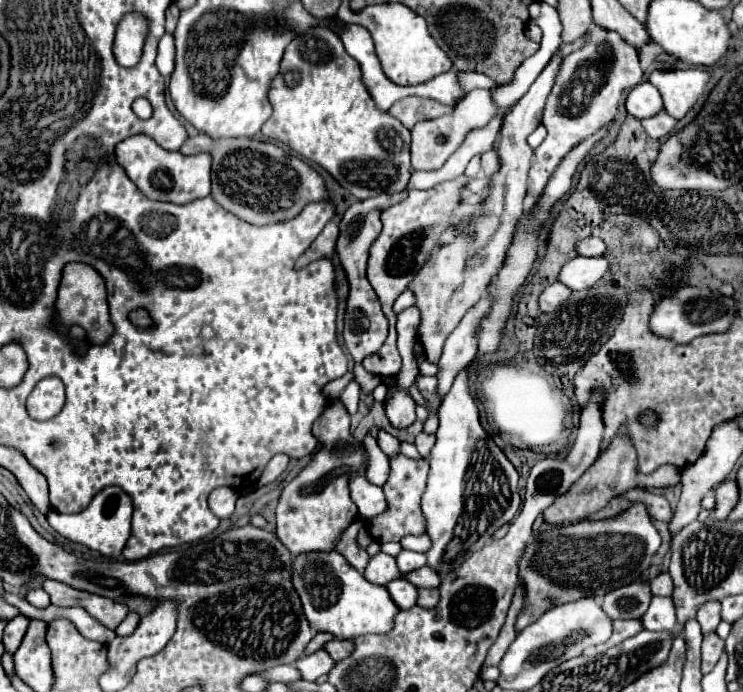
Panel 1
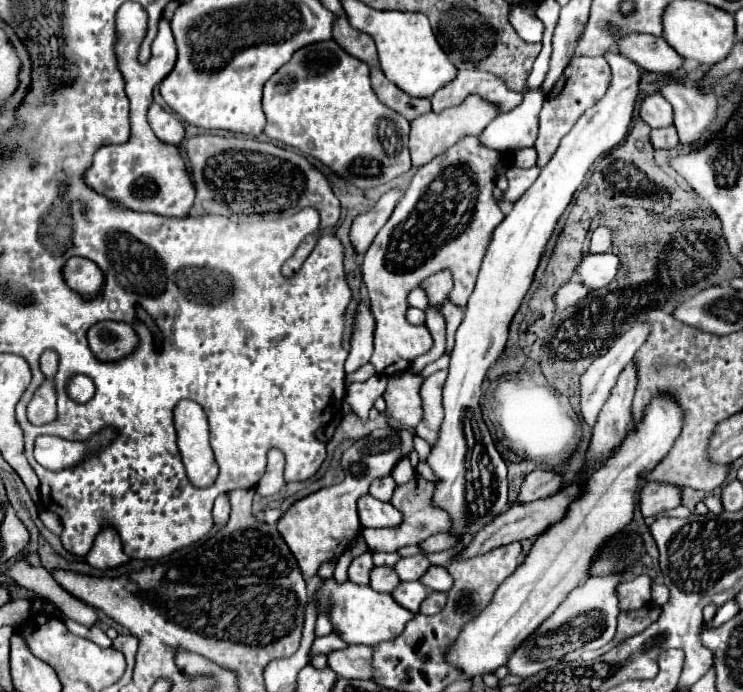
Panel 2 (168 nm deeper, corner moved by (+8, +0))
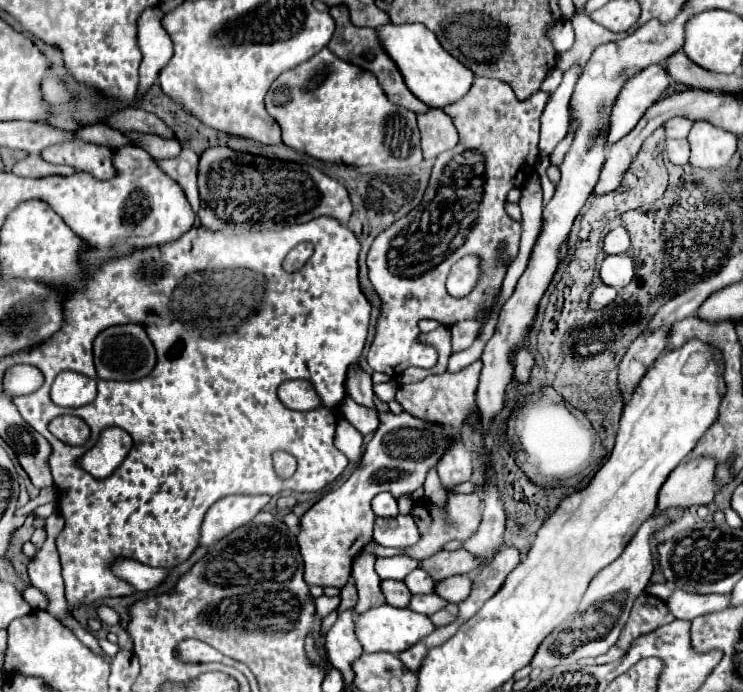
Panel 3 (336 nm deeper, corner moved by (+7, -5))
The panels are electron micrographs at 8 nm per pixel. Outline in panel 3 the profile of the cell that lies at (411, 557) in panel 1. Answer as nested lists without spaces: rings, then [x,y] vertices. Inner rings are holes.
[[[420,568],[410,572],[406,576],[404,584],[408,586],[408,590],[412,594],[430,594],[430,592],[434,592],[434,586],[436,586],[436,582],[432,578],[428,578],[428,574],[424,574],[424,570],[420,570]]]

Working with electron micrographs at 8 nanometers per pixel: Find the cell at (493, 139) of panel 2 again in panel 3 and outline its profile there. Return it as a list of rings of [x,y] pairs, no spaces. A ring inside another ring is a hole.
[[[554,68],[554,70],[552,70],[552,72],[546,76],[546,80],[542,82],[542,90],[554,92],[554,90],[558,88],[560,80],[562,80],[562,70],[560,70],[560,68]]]

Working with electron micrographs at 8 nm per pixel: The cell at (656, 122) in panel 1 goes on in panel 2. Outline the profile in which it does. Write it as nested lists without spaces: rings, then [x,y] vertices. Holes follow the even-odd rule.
[[[661,127],[661,129],[651,129],[651,145],[655,149],[671,149],[679,143],[675,127]]]

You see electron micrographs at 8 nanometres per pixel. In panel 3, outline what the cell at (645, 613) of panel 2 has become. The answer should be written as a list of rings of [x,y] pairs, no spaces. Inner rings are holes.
[[[640,594],[640,598],[636,600],[634,608],[632,608],[632,614],[626,622],[626,626],[622,628],[622,634],[618,638],[618,642],[604,654],[600,656],[598,660],[594,660],[596,664],[606,664],[606,662],[616,662],[618,658],[622,658],[630,644],[640,638],[642,634],[648,634],[664,624],[670,624],[674,620],[672,612],[668,610],[666,602],[660,600],[660,598],[654,598],[650,594]]]

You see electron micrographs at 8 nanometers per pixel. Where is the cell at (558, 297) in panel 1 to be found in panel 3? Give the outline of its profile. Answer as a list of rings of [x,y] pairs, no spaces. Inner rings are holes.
[[[606,284],[596,286],[592,296],[590,296],[590,308],[592,310],[602,310],[604,306],[608,306],[608,304],[612,304],[616,300],[616,294],[618,294],[616,288],[610,288]]]

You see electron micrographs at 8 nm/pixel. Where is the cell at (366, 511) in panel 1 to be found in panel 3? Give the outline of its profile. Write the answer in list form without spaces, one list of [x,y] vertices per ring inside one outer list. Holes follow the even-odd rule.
[[[412,516],[376,518],[374,540],[386,548],[410,548],[420,540],[420,532]]]

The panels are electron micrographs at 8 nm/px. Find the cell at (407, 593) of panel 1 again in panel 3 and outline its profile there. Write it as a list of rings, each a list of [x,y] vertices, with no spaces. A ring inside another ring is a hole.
[[[418,594],[418,596],[412,596],[412,602],[410,602],[408,608],[414,610],[414,612],[420,612],[420,614],[430,616],[430,614],[442,610],[446,604],[448,602],[444,598],[440,598],[438,594],[424,594],[424,596]]]

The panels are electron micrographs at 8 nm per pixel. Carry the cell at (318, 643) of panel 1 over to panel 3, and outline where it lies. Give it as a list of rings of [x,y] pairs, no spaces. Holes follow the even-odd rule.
[[[350,578],[350,580],[344,584],[344,588],[342,588],[342,596],[340,596],[340,598],[342,598],[342,602],[340,602],[338,612],[356,606],[356,598],[358,598],[358,594],[356,594],[356,586],[354,586],[354,578]]]

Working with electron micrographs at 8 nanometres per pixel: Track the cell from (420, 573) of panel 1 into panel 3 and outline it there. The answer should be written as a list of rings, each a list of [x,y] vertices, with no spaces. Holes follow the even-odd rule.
[[[468,574],[450,576],[446,580],[436,582],[436,594],[448,602],[454,602],[454,604],[464,602],[464,598],[468,598],[470,590],[472,590],[472,580]]]

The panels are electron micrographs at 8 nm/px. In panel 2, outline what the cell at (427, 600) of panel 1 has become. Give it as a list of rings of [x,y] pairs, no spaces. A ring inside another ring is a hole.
[[[431,591],[431,593],[427,593],[427,597],[423,599],[423,605],[421,605],[421,613],[423,615],[435,615],[435,613],[439,613],[439,607],[443,607],[445,605],[445,593],[437,593],[437,591]]]

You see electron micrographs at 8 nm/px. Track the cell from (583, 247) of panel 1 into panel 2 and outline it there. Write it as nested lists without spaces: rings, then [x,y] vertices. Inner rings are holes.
[[[601,227],[601,233],[593,233],[591,235],[591,247],[589,247],[589,253],[605,253],[609,251],[611,247],[611,235],[609,235],[609,229]]]

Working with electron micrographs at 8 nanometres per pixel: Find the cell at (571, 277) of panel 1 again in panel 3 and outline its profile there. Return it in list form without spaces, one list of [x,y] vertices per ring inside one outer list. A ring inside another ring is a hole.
[[[628,254],[606,256],[606,260],[600,266],[600,278],[604,280],[604,284],[614,288],[624,288],[634,276],[636,276],[634,258],[630,258]]]

